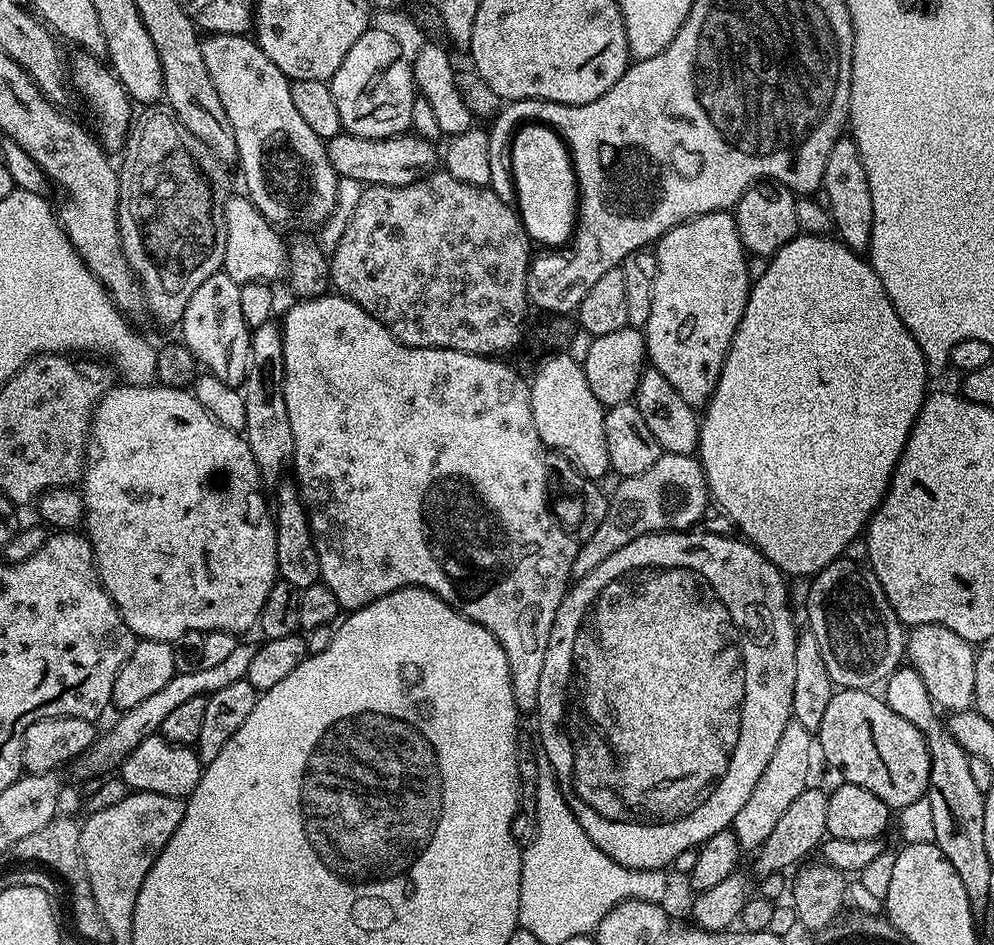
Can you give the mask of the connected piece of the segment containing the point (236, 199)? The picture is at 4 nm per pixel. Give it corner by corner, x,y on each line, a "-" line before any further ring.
229,195
228,201
224,203
226,254
222,270
239,285
260,281
275,282
286,272
286,240
284,244
280,237
283,235
252,205
247,195
239,195

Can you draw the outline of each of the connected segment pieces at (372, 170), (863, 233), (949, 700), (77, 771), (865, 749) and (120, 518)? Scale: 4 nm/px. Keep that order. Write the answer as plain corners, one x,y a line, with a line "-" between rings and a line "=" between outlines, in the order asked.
343,130
327,141
330,166
334,166
337,177
357,179
364,186
406,186
422,176
428,175
438,164
438,148
431,140
424,140
415,134
387,136
381,140
351,136
=
851,135
840,136
838,142
834,142
834,147
830,149
830,158
826,158
823,192
828,213
832,215
835,235
847,248
853,248
861,254
867,253
872,243
874,202
860,151
=
919,624
907,633
906,656
911,667
918,670
937,709
946,708
945,711
951,714
966,712
973,707
976,652
969,641
958,638
954,630
941,624
=
238,642
234,646
234,651
221,663
215,664
213,668
197,670
191,674
177,672
176,676
170,678
170,682
166,682
166,686
162,686
162,690
156,691
152,697
138,702
138,706
123,709
119,713
120,717
113,722
112,729
105,736
104,733
97,735
95,742
92,743
92,747
88,749
87,753
76,757
71,765
73,774
80,780
88,780
91,778
92,772
115,773
121,762
126,758
126,754
130,754
130,750
134,750
134,746
138,746
138,742
146,742
146,738
159,733
160,724
166,722
167,716
177,706
183,706
189,698
213,696
218,690
230,686
230,682
245,679
256,650
257,645
255,643
244,644
244,642
=
840,688
833,691
830,698
830,706
826,706
826,715
822,717
822,726
818,733
818,752
824,755
824,760
836,772
841,772
843,779
847,783
854,786
862,786
866,790
870,790
870,794
878,794
878,798
882,798
882,802
888,805
889,809
901,810
909,806
912,802
922,799
928,790
928,779
930,778
930,754
928,747
924,741
924,735
918,730
918,726
914,726
910,722
906,722
906,718
902,718
902,714
894,714
894,710
890,710
890,706
879,695
875,696
875,691
865,690
863,688
=
123,382
107,389
97,399
90,429
90,459
82,477
82,495
86,513
86,535
92,542
96,556
96,573
102,586
110,594
116,608
122,614
126,626
141,640
166,640
175,642
189,632
230,632
241,634
247,628
255,629
262,606
266,606
266,594
275,586
276,570
276,522
270,504
264,501
260,471
250,454
250,446
243,435
222,426
202,406
191,391
183,388
166,388
163,384
134,386

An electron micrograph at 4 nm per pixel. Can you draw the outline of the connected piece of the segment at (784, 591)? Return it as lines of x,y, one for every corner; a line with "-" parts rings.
700,531
649,532
648,535
639,536
637,540
631,540
629,544
622,546
622,550
614,550
614,554
610,554
610,558
606,558
606,562
594,566
594,570
590,570
590,574
579,577
569,587
568,593
564,595
564,601
561,602
556,611
554,626
550,630
550,642
546,646
546,662
542,662
542,682
538,682
536,704
544,704
544,712
538,717
538,723
540,723
538,740
550,758
550,766
556,771
556,780
560,783
562,794
566,798
570,810
574,810
574,818
578,818
578,822
582,826
582,830
586,830
590,842
594,842
594,846
598,846
598,850
602,850
602,854
614,858
614,862
618,862
622,866
638,868
647,872
664,870
675,865
678,854
682,854
682,850
699,849
701,844
705,844
707,840
714,838
714,834
731,829
738,810
742,810
742,805
745,804
746,798
750,798
751,792
754,791
754,785
758,783
758,778
762,778
762,770
766,770
766,762
770,762
770,754
774,754
774,750
778,746
778,738
782,738
782,730
786,730
786,722
792,719
794,646
796,645
798,628
792,625
793,609
790,607
789,585
784,585
786,577
779,568
775,568
747,540
737,538
735,535
732,535
733,537
719,536
716,532

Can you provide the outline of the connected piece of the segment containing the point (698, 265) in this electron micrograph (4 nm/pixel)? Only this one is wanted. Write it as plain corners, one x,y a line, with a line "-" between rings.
726,211
695,216
692,220
687,220
678,226
674,226
667,234
661,236
656,241
654,251
656,261
658,261
658,274
654,278
654,302
650,302
650,318
646,321
642,329
644,344
648,347
647,359
650,361
651,367
660,371
662,378
666,378
666,382
670,382
670,386
674,386
674,390
678,390
678,394
682,394
682,398
686,398
686,402
690,407
700,410
707,405
708,397
716,390
716,383
724,365
724,355
730,350
734,334
738,330
738,322
742,322
742,314
746,310
750,287
746,249
738,234
735,215
731,211

